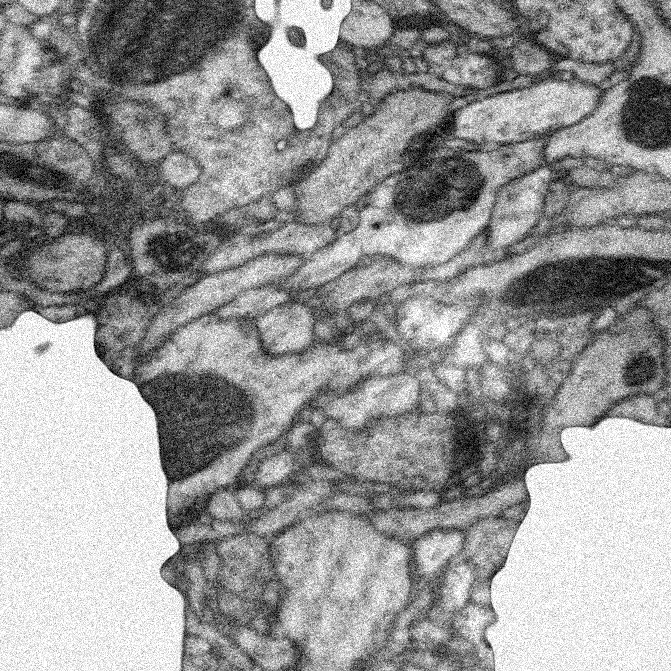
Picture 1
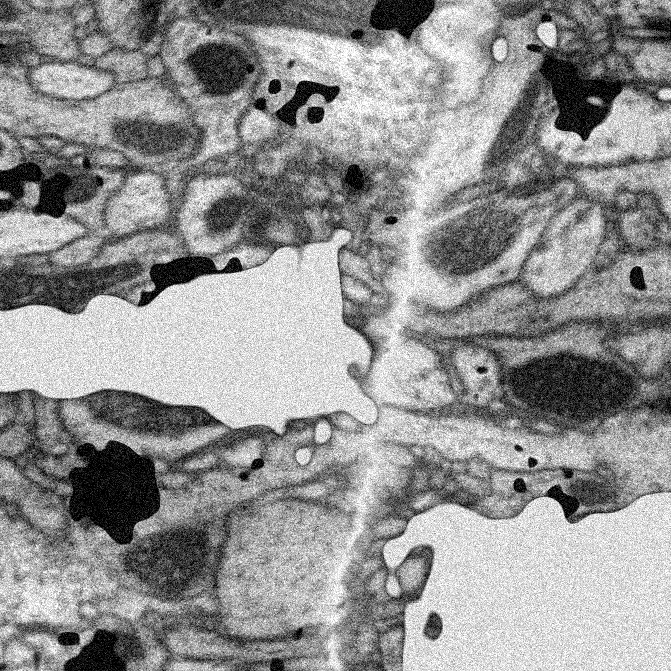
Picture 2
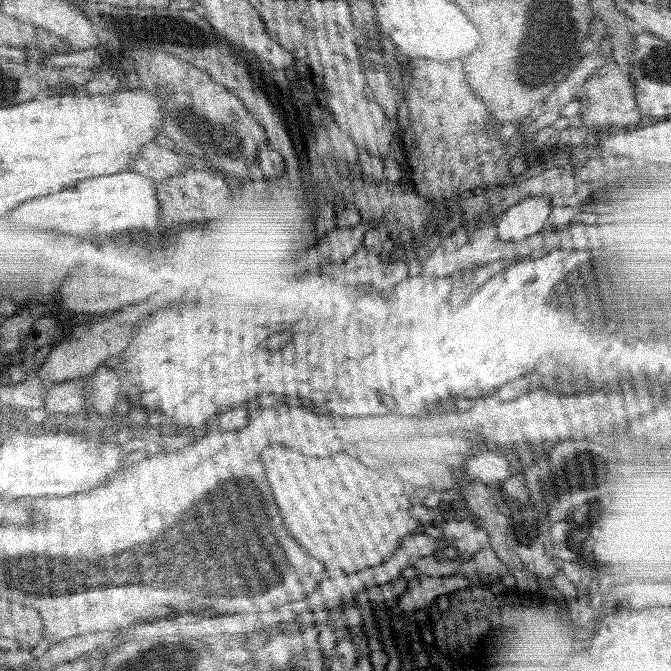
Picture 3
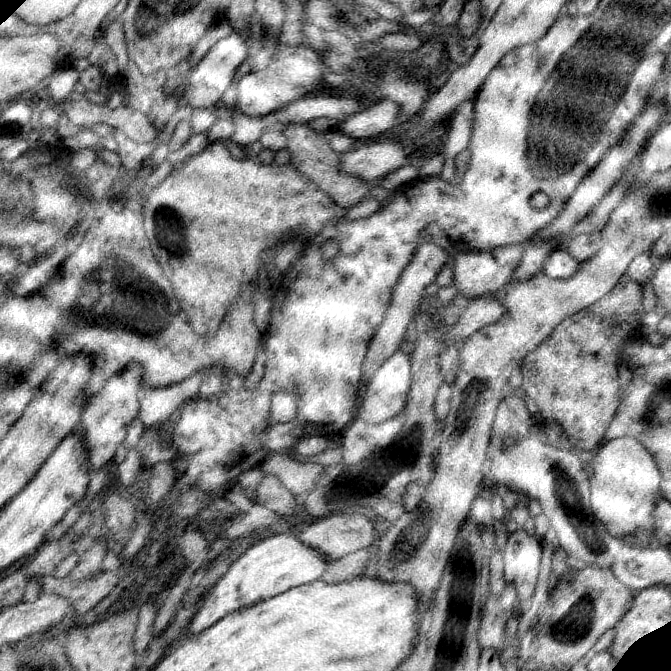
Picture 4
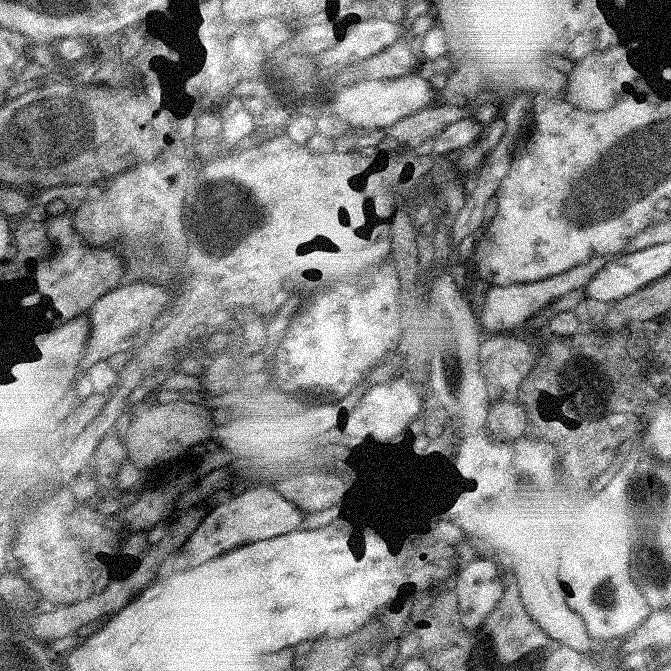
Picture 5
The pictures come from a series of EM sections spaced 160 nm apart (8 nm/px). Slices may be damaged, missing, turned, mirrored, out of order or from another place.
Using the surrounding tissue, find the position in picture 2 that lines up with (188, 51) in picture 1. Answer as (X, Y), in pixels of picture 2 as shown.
(280, 4)

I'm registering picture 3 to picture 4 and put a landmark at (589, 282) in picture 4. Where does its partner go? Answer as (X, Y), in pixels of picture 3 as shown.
(538, 189)

